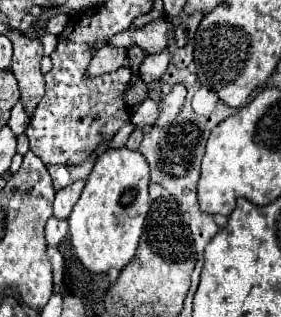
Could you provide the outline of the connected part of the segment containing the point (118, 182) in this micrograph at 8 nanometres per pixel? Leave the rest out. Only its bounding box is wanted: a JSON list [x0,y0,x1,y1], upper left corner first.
[68,147,150,273]

